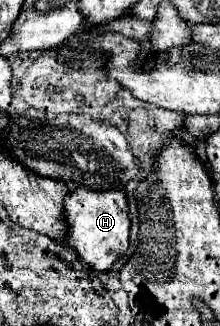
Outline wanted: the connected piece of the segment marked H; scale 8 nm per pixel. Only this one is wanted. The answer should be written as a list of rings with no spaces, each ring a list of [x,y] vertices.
[[[77,187],[69,197],[65,197],[65,219],[69,225],[67,241],[73,245],[77,255],[97,273],[109,271],[117,259],[127,253],[129,247],[129,205],[127,205],[127,191],[113,189],[113,191],[93,191],[85,187]]]

